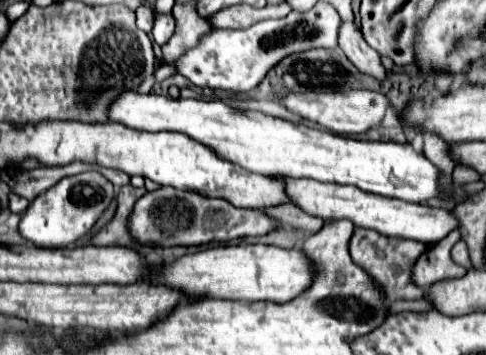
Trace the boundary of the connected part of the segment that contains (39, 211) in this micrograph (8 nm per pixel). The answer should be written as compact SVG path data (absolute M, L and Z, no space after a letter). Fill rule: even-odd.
M85 171L79 175L65 177L49 191L41 193L27 207L27 211L21 213L19 231L25 241L37 247L69 247L91 231L91 227L113 201L113 195L113 183L109 183L109 179L105 179L99 171Z

